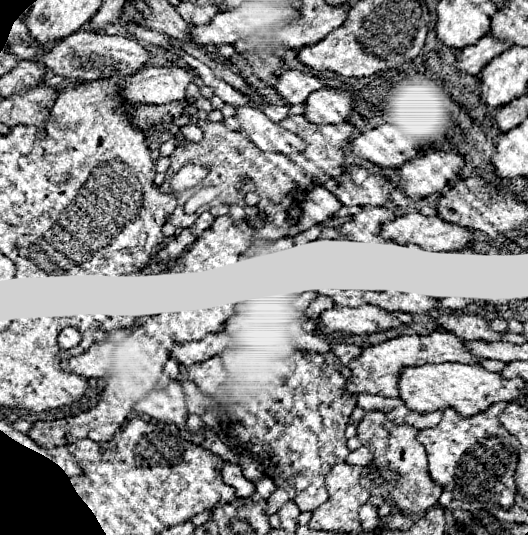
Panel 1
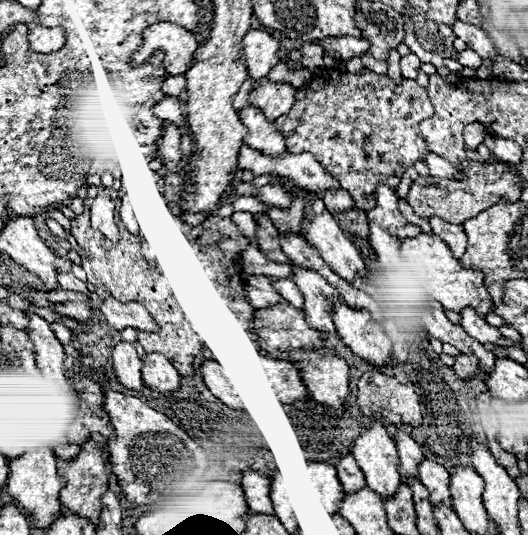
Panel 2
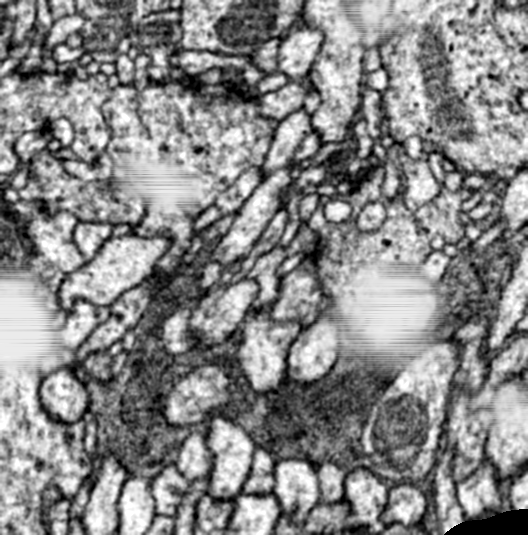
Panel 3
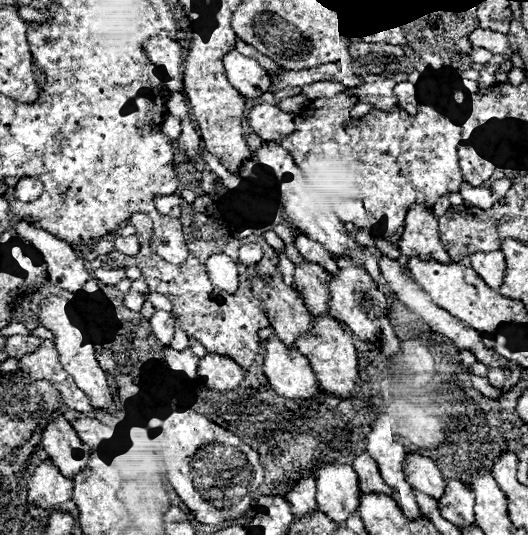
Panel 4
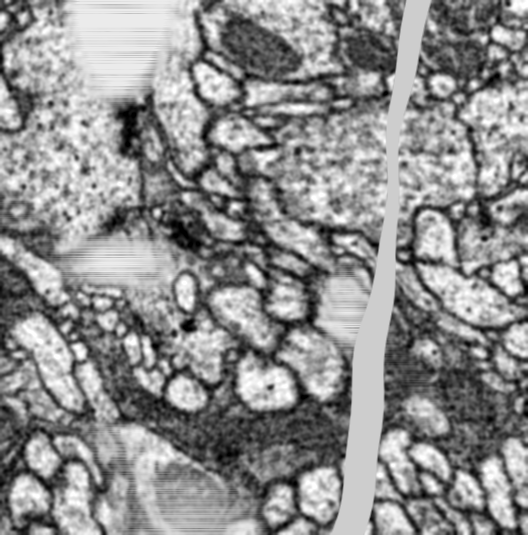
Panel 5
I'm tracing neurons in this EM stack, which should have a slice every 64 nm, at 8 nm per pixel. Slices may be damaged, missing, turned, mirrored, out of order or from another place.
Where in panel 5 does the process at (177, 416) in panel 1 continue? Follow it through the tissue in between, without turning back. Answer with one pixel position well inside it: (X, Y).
(214, 87)

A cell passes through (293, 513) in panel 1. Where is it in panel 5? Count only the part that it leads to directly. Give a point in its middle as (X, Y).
(441, 85)

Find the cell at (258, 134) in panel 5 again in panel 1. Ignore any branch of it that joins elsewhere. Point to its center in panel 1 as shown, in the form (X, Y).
(207, 376)

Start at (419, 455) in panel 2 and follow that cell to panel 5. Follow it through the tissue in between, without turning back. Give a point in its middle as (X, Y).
(431, 460)

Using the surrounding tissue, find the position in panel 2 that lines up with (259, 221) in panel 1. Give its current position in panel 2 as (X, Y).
(217, 231)

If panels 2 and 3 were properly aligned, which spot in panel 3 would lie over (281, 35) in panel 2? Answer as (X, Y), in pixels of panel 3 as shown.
(267, 48)

